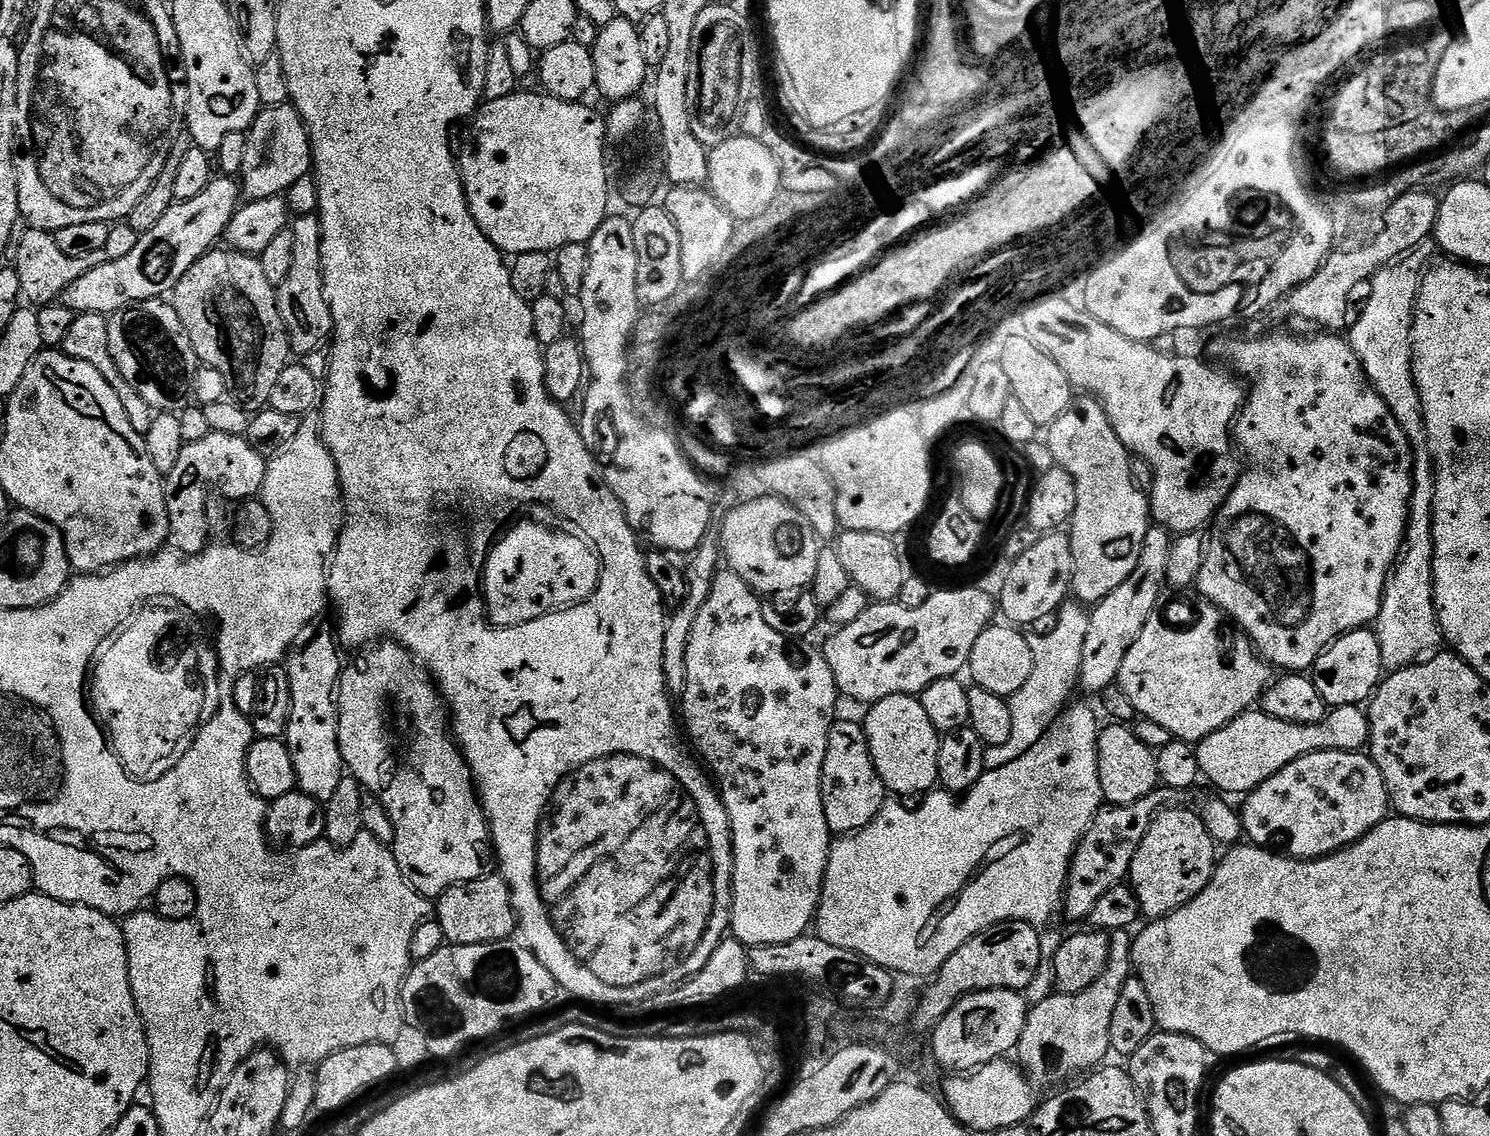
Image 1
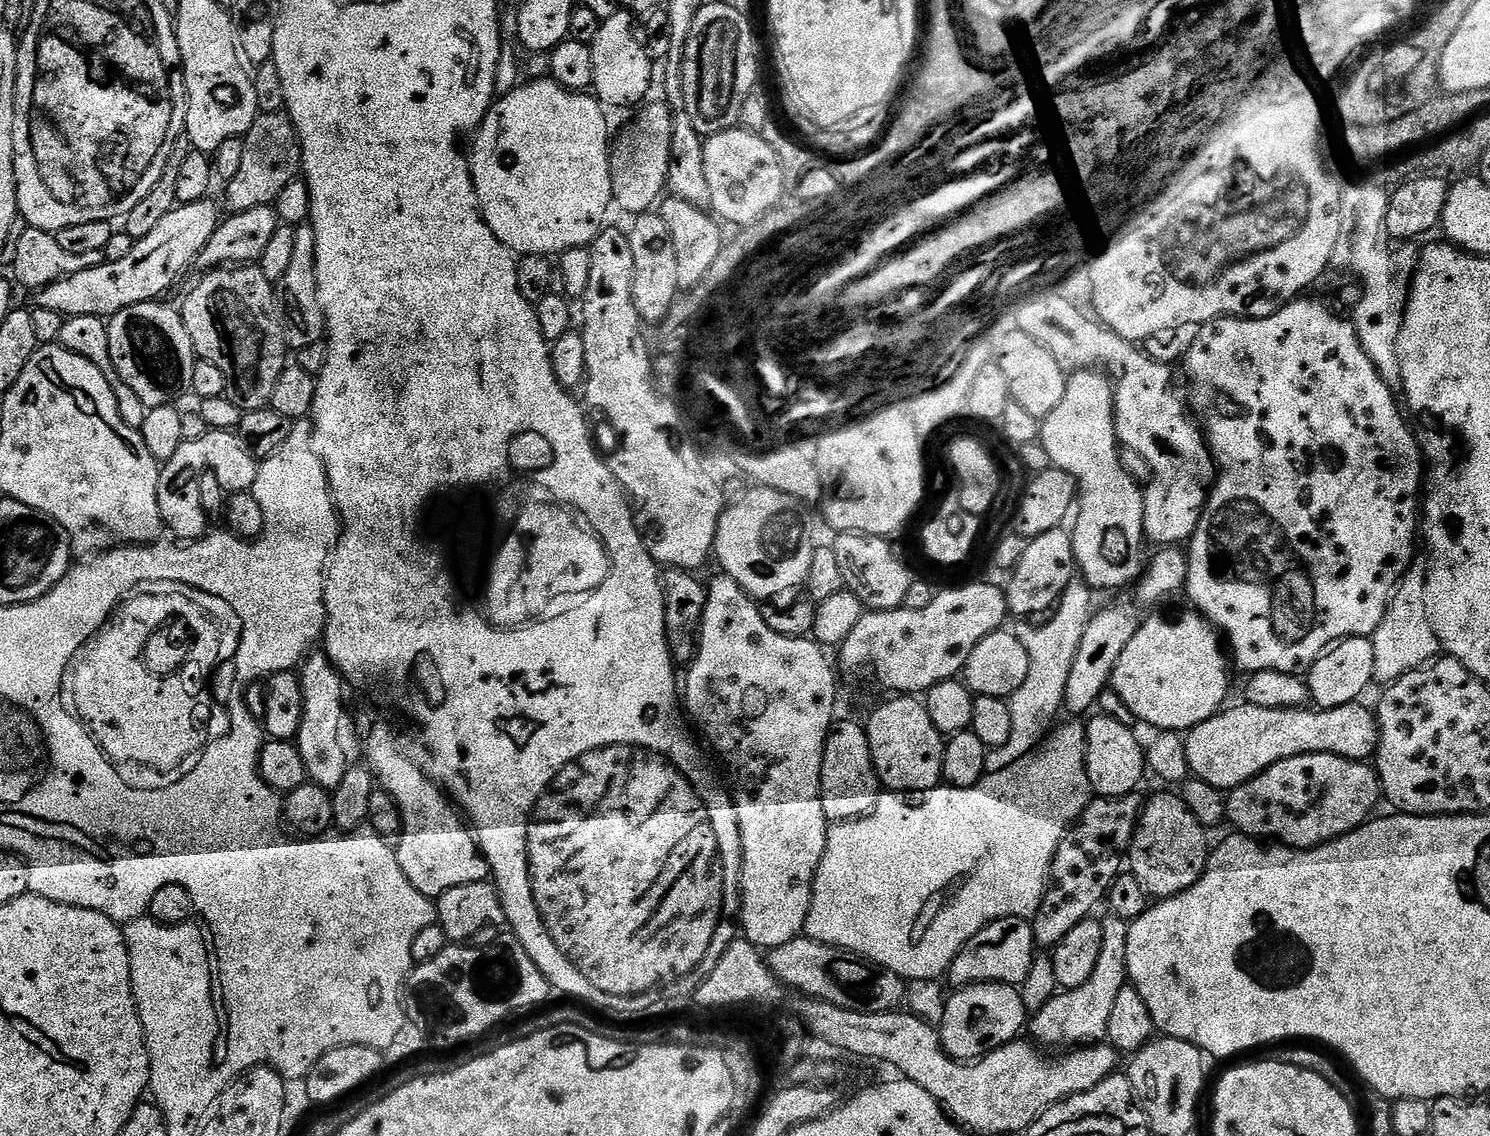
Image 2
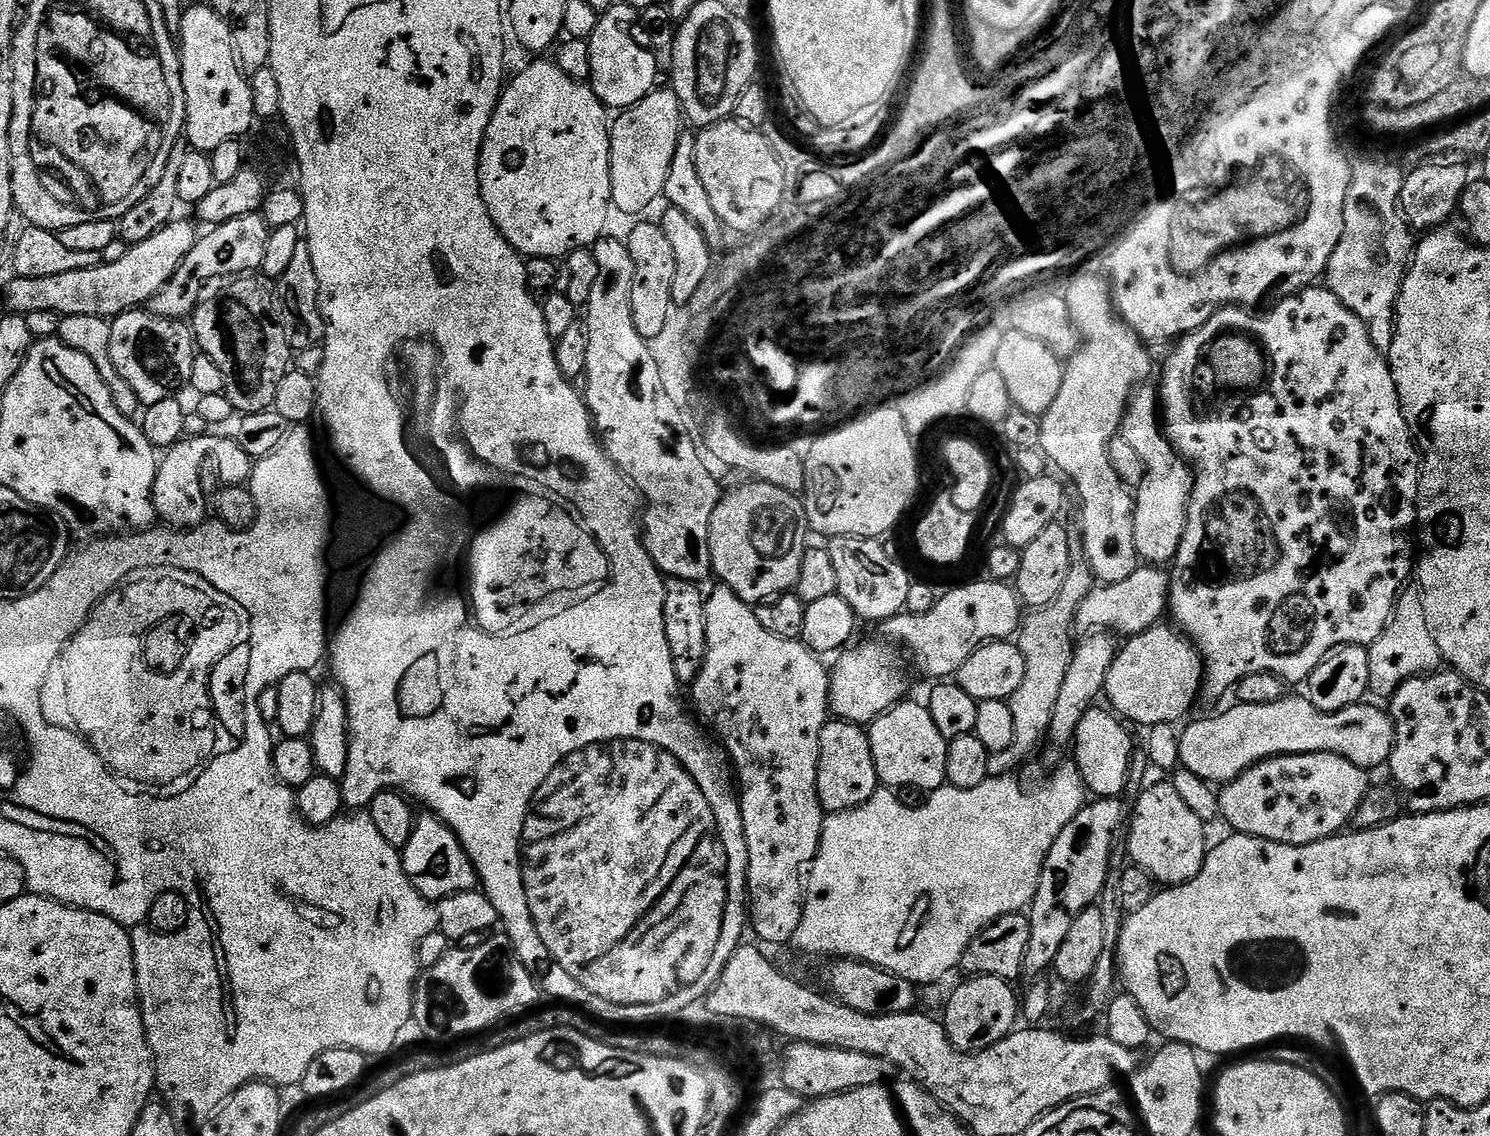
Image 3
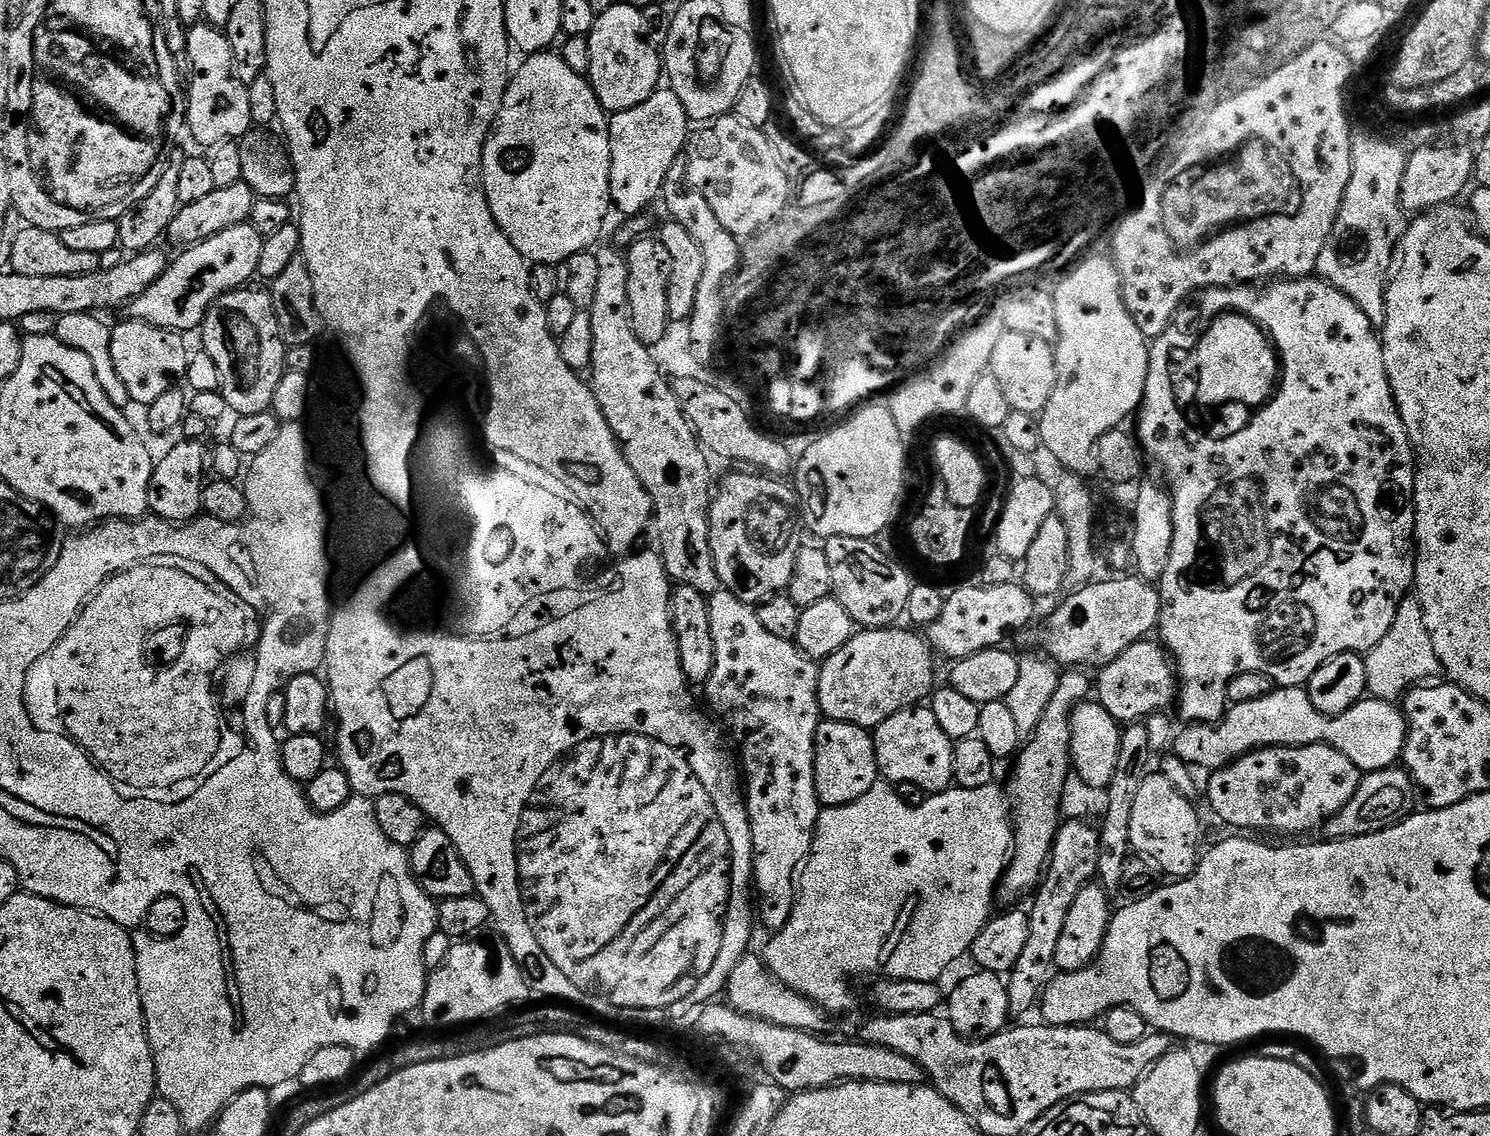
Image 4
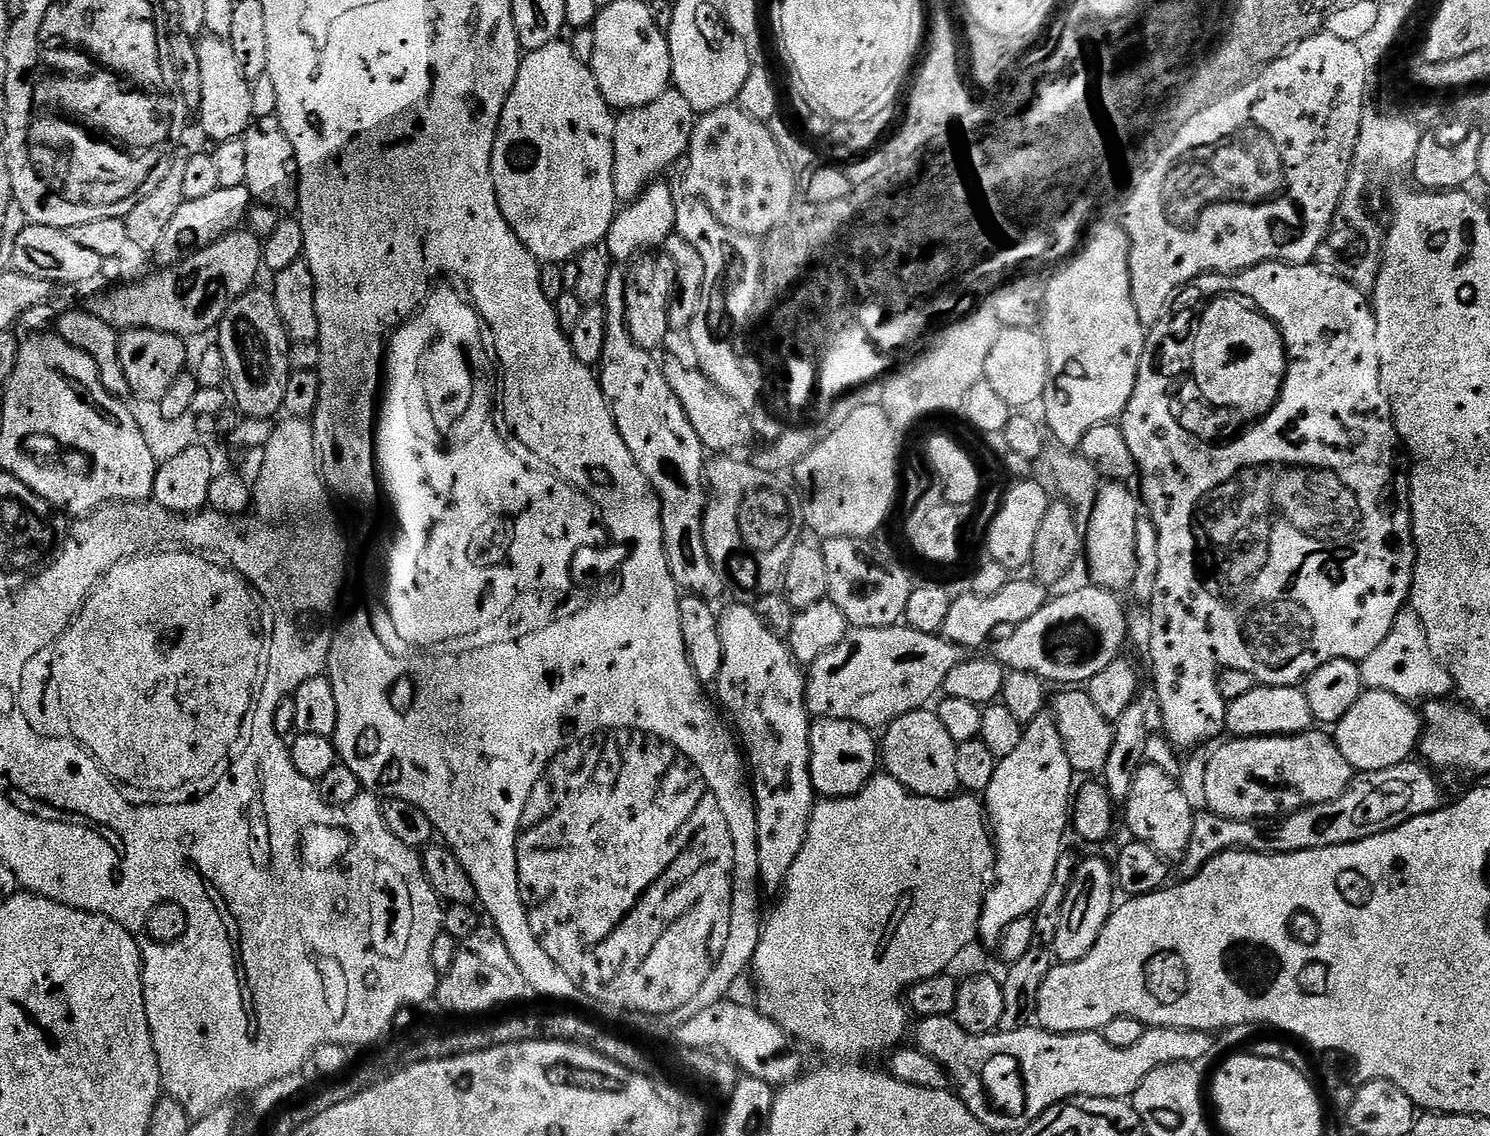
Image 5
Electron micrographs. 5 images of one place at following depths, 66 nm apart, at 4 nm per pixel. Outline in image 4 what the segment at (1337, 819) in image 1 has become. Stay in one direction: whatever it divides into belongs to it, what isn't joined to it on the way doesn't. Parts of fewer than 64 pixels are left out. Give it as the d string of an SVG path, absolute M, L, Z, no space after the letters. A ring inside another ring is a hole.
M1297 742L1283 748L1257 748L1254 752L1247 752L1245 756L1236 757L1232 763L1227 764L1224 768L1215 769L1215 771L1209 775L1212 777L1208 780L1208 804L1216 811L1217 818L1225 820L1225 822L1232 827L1232 830L1265 828L1268 832L1308 832L1311 828L1319 829L1325 820L1336 816L1338 810L1342 810L1342 806L1346 806L1346 802L1350 802L1350 798L1354 798L1354 790L1358 790L1361 775L1360 768L1354 766L1354 762L1350 762L1350 758L1346 758L1346 754L1342 754L1337 748L1331 748L1329 744L1323 742L1317 742L1317 744L1303 744L1303 742Z

